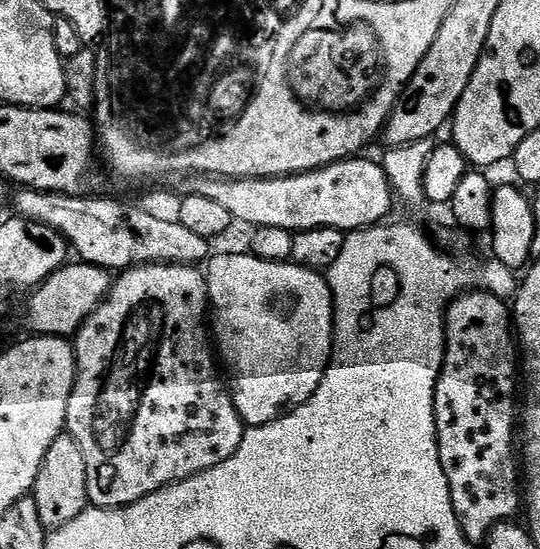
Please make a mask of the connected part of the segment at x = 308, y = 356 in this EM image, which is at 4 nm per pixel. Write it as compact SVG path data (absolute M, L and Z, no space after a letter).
M243 252L243 254L217 254L215 253L209 259L204 270L206 287L210 297L209 309L212 311L212 338L216 343L216 350L221 361L222 358L226 361L226 370L230 373L228 386L232 391L236 412L241 416L247 427L263 426L281 418L283 414L290 413L297 406L303 406L316 392L316 388L320 388L320 380L324 380L326 370L330 366L330 356L334 352L334 297L330 291L329 281L319 271L297 266L293 260L269 262L268 260L260 260L256 255L249 252Z

